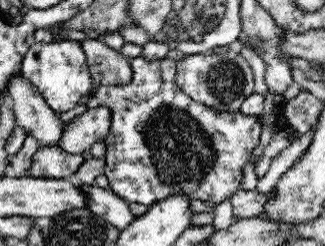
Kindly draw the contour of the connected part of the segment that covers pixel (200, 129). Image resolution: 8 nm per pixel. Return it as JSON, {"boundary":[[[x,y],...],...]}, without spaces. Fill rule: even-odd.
{"boundary":[[[139,56],[129,61],[133,68],[133,79],[127,85],[101,85],[95,89],[94,97],[86,104],[89,108],[111,109],[111,129],[104,139],[106,145],[104,174],[109,186],[128,203],[155,205],[171,195],[182,193],[191,199],[207,201],[211,209],[241,190],[243,167],[250,163],[253,149],[261,139],[259,118],[241,112],[219,112],[194,101],[177,85],[177,64],[164,57],[149,61]]]}

